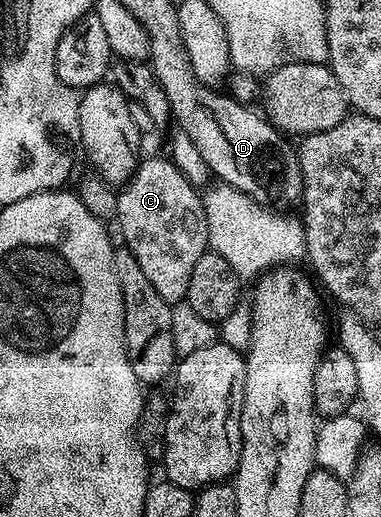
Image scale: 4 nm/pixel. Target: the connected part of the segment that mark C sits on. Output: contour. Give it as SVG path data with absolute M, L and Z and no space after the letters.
M142 157L137 163L137 171L120 187L115 224L125 237L124 245L135 256L143 276L147 276L156 294L170 304L184 303L185 293L191 284L191 271L197 261L207 253L209 244L205 204L198 187L193 186L168 157Z

